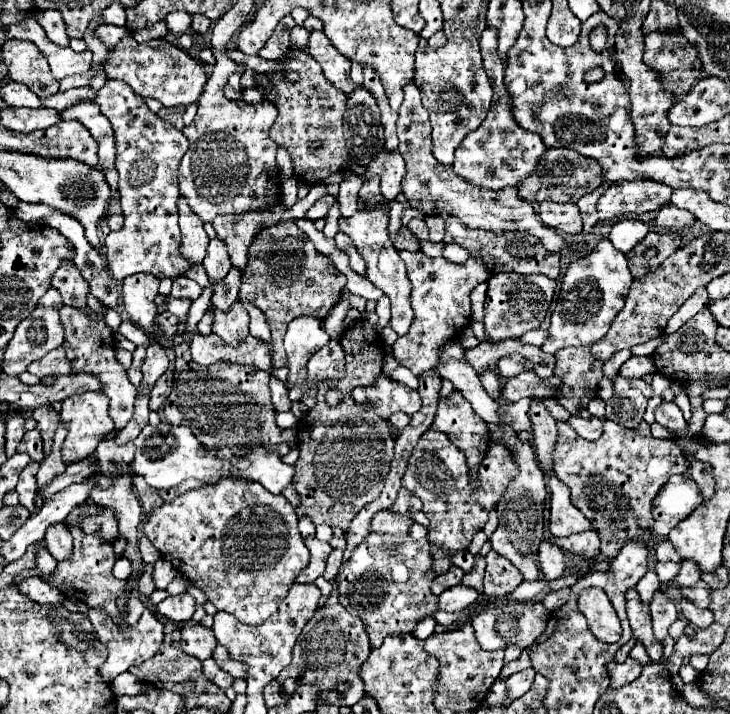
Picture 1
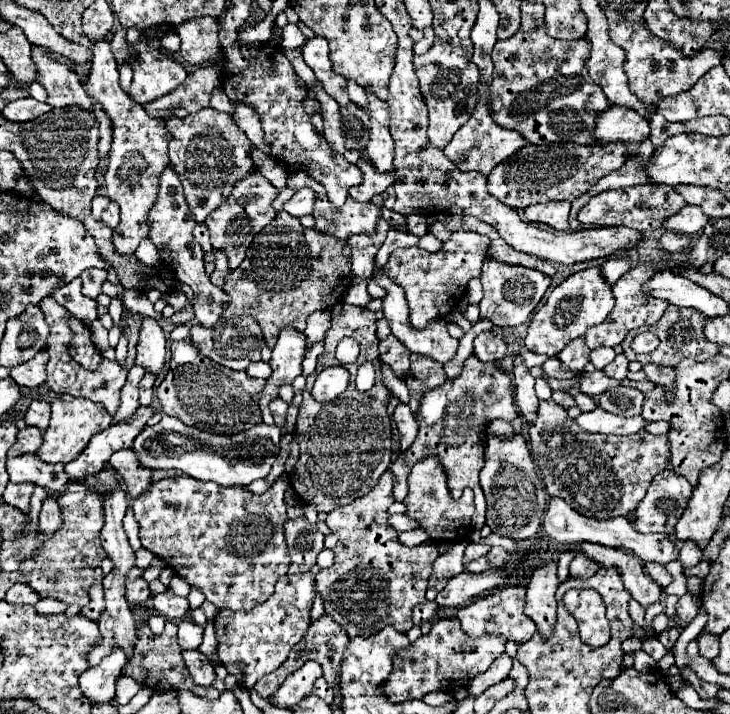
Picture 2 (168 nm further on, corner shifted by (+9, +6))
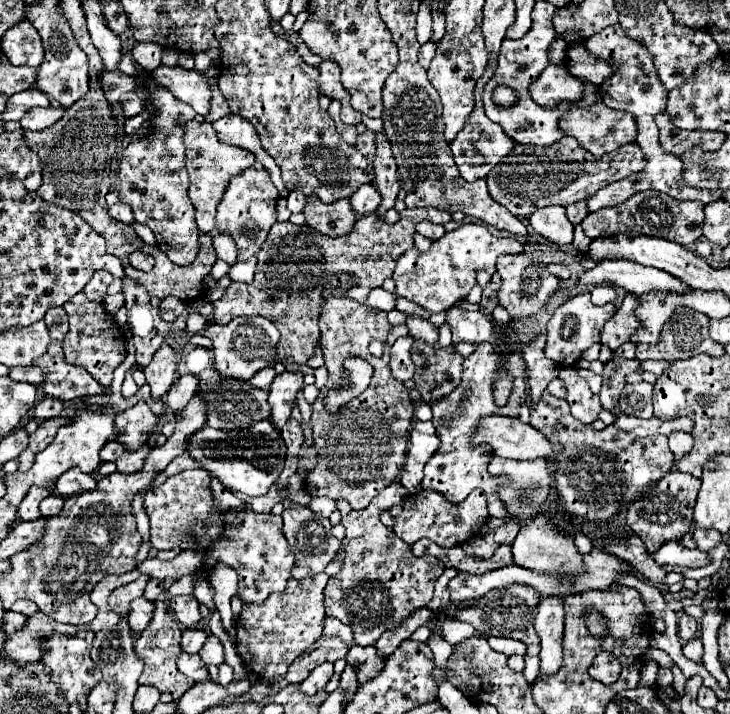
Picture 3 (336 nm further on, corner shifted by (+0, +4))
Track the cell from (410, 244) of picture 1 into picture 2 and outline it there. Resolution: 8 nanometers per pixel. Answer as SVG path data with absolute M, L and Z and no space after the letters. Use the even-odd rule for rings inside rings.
M294 173L288 177L288 187L290 189L300 189L300 187L310 187L318 193L318 201L314 205L314 219L316 219L316 229L322 233L330 233L338 239L346 239L348 235L356 233L366 233L374 235L376 225L382 217L380 207L372 203L360 203L352 197L348 197L342 207L334 207L328 197L324 187L310 179L308 173Z

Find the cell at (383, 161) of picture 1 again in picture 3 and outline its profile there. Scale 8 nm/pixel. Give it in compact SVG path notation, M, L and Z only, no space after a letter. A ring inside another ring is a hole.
M363 185L355 191L355 195L351 195L349 203L355 213L365 217L365 215L371 215L375 211L375 207L379 205L379 193L375 191L373 185Z

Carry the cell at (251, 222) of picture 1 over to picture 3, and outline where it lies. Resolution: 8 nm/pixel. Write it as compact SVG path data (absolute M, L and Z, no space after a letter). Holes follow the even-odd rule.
M257 161L249 169L241 171L239 175L233 175L229 179L229 185L223 193L219 207L217 207L217 227L221 229L221 233L231 235L237 243L237 249L239 249L237 261L229 269L231 281L239 281L239 283L253 281L255 267L257 267L257 253L259 253L261 245L265 243L271 225L275 223L277 199L279 199L279 191L271 183L269 173Z

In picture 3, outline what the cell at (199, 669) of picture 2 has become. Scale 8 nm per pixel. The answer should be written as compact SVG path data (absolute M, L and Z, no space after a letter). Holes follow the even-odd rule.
M181 653L179 659L177 659L177 669L183 675L187 675L189 679L193 679L193 681L201 681L201 679L205 679L209 675L209 671L207 671L207 667L205 667L205 663L201 661L199 655Z

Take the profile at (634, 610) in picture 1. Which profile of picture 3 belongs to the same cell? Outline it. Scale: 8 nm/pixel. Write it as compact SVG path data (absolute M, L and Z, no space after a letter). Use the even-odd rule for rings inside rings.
M673 667L671 671L673 671L673 675L675 675L675 679L673 679L673 689L675 689L675 693L677 693L679 697L683 697L683 693L685 693L685 683L687 683L687 677L681 673L681 669L679 669L679 667Z

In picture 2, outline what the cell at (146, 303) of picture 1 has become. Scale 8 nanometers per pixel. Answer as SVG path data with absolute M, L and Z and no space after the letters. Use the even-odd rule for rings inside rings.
M142 317L140 339L136 345L136 363L146 367L146 371L158 375L166 359L166 337L160 323L152 317Z

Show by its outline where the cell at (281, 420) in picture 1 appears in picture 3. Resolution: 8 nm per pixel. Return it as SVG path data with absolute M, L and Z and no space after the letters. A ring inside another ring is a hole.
M281 373L273 379L269 391L271 419L277 427L283 427L291 419L291 409L295 405L295 395L303 389L303 373Z

